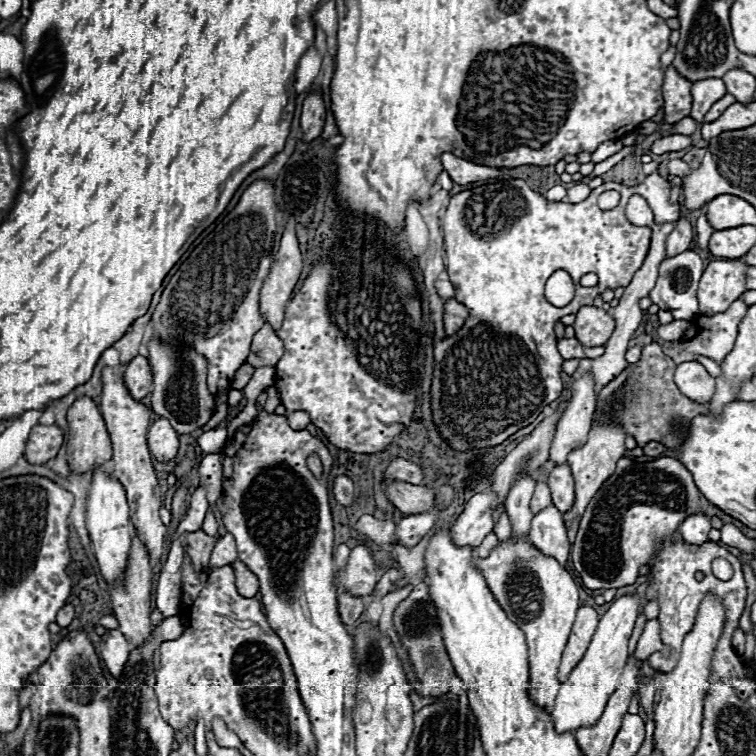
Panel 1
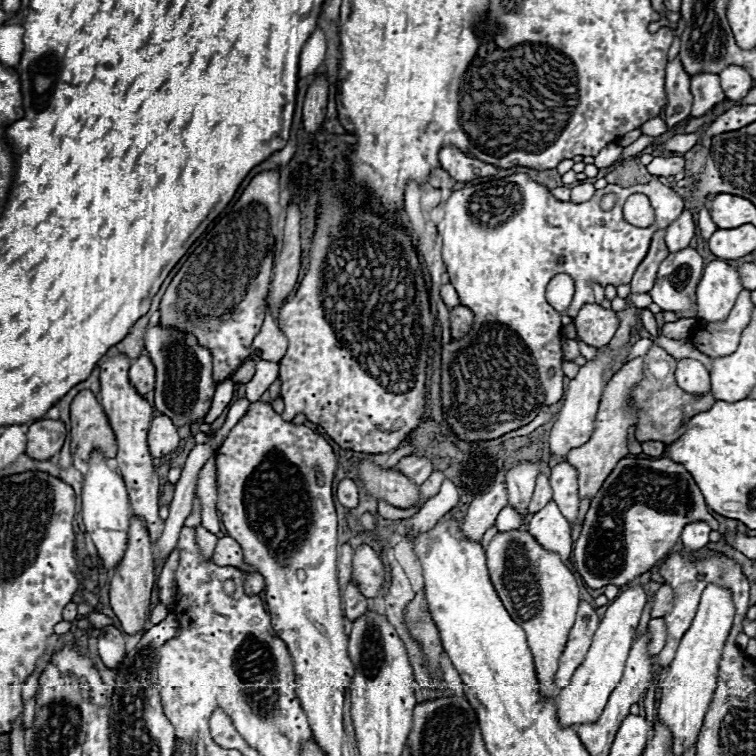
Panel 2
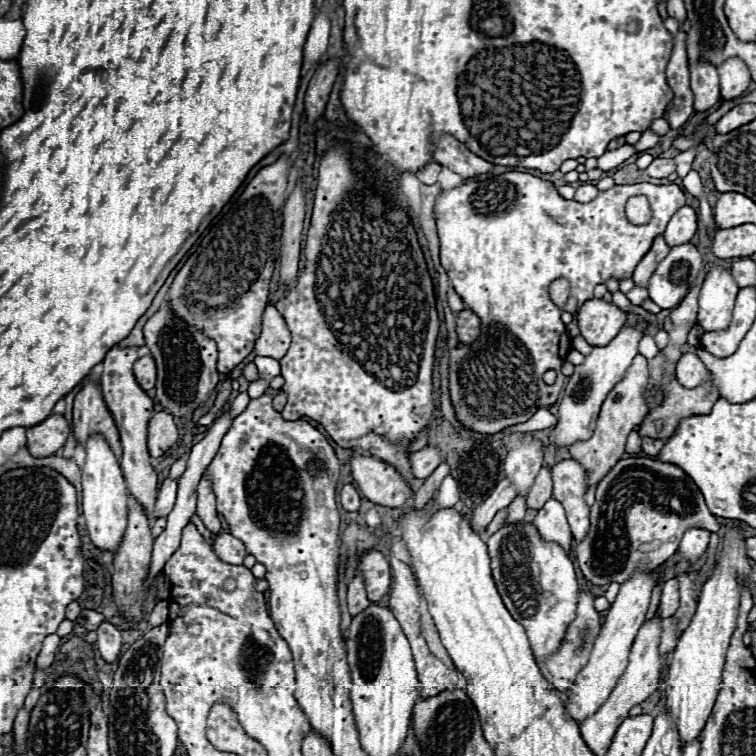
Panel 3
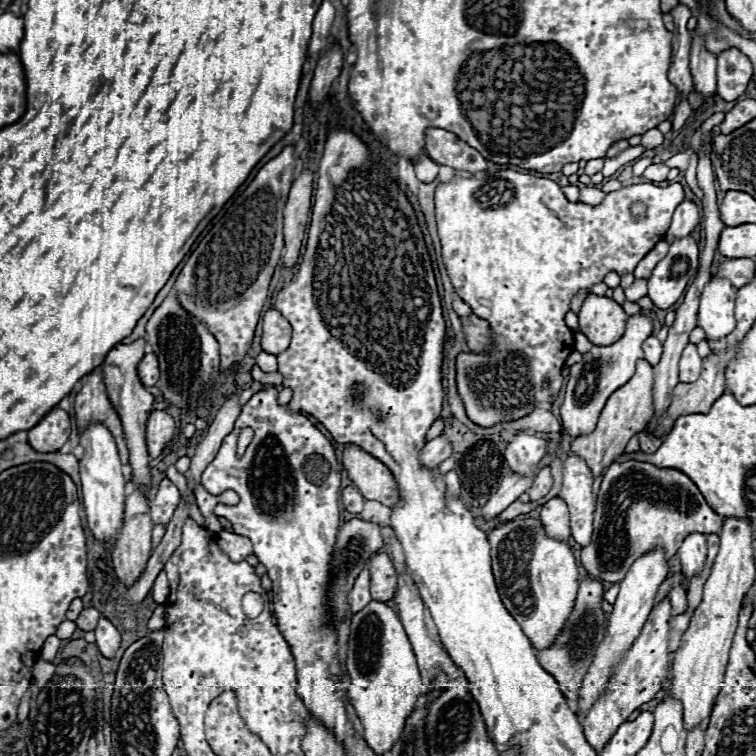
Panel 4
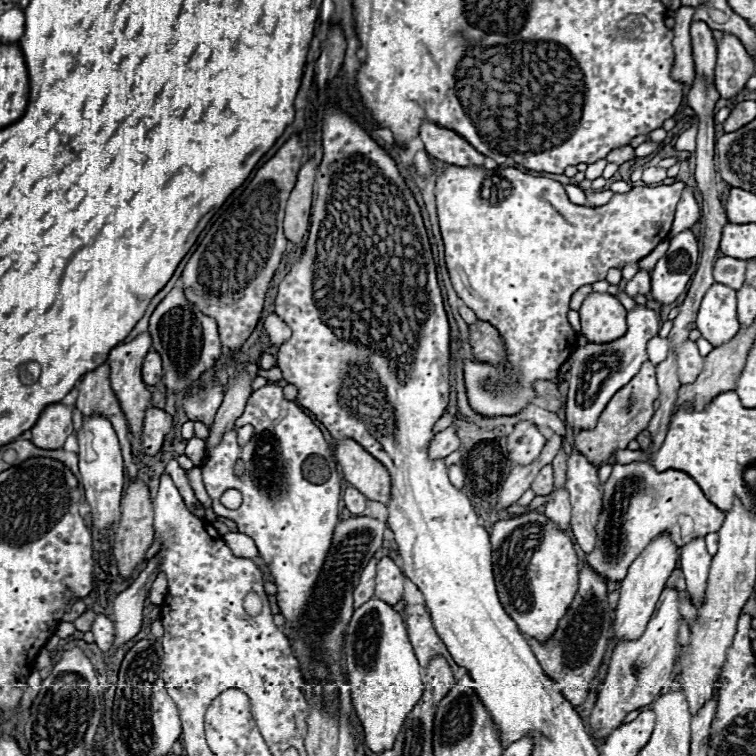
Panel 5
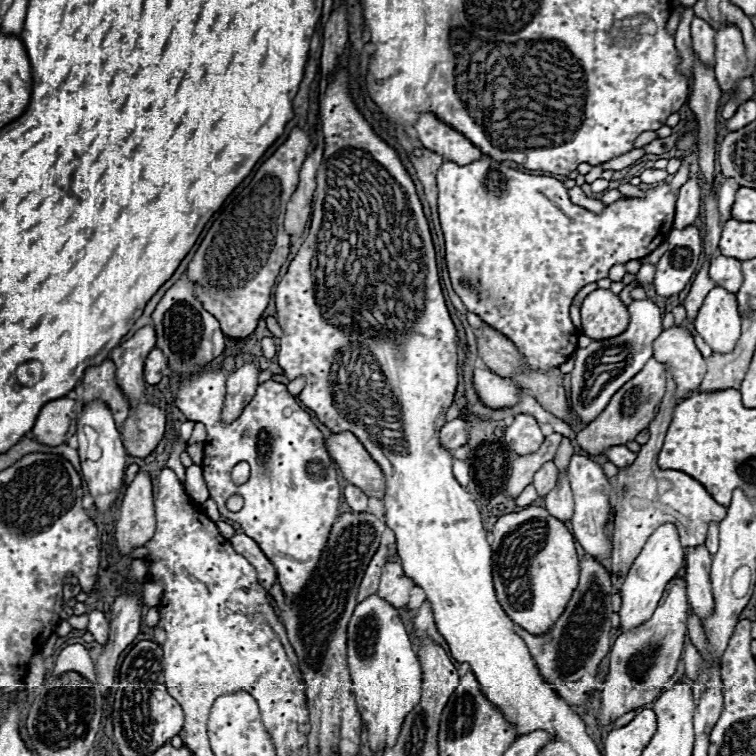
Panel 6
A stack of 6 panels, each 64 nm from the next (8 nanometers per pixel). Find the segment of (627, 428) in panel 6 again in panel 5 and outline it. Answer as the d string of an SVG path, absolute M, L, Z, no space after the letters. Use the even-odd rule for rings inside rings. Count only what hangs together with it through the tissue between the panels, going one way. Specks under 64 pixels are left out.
M644 362L640 372L622 388L618 390L604 412L600 414L600 420L594 430L582 430L574 438L574 448L588 458L590 464L600 468L606 464L616 450L622 450L628 446L630 440L634 440L642 430L648 428L648 422L654 414L654 400L658 398L658 382L656 382L656 368L650 362Z

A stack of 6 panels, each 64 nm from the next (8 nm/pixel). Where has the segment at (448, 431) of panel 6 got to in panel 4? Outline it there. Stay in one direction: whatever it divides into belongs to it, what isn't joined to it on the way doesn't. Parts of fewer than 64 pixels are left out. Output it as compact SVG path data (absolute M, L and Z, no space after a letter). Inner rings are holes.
M438 436L430 442L426 442L426 446L422 448L420 452L420 466L426 468L426 470L432 470L432 468L438 468L440 462L444 462L446 458L450 458L452 454L452 446L450 442L444 440L444 436Z

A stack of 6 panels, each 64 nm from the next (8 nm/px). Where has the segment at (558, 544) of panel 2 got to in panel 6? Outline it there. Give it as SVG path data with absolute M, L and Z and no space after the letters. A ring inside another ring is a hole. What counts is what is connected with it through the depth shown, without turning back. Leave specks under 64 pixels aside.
M566 472L560 474L556 488L544 498L544 508L550 514L554 514L554 518L558 518L560 522L568 522L570 520L574 502L572 502L572 490L570 490L570 482L568 482Z

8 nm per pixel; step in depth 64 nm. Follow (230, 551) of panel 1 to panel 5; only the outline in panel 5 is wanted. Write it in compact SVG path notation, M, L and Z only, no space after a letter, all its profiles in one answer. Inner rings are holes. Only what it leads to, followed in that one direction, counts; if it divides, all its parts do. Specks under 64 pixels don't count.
M228 532L228 534L224 534L222 538L224 538L226 546L232 550L232 554L234 554L234 556L238 556L238 558L250 558L250 560L254 560L254 562L260 566L260 570L264 572L264 576L270 576L270 572L268 572L268 566L266 566L266 564L260 560L260 556L258 556L258 550L256 550L256 546L254 546L254 540L252 540L250 536L246 536L246 534L240 534L240 532Z

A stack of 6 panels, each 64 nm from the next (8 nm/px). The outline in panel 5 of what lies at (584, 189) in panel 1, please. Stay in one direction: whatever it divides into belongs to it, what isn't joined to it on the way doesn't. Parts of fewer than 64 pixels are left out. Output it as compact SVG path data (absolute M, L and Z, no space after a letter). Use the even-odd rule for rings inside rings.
M586 190L586 200L590 202L590 206L602 206L612 198L614 192L610 190Z

